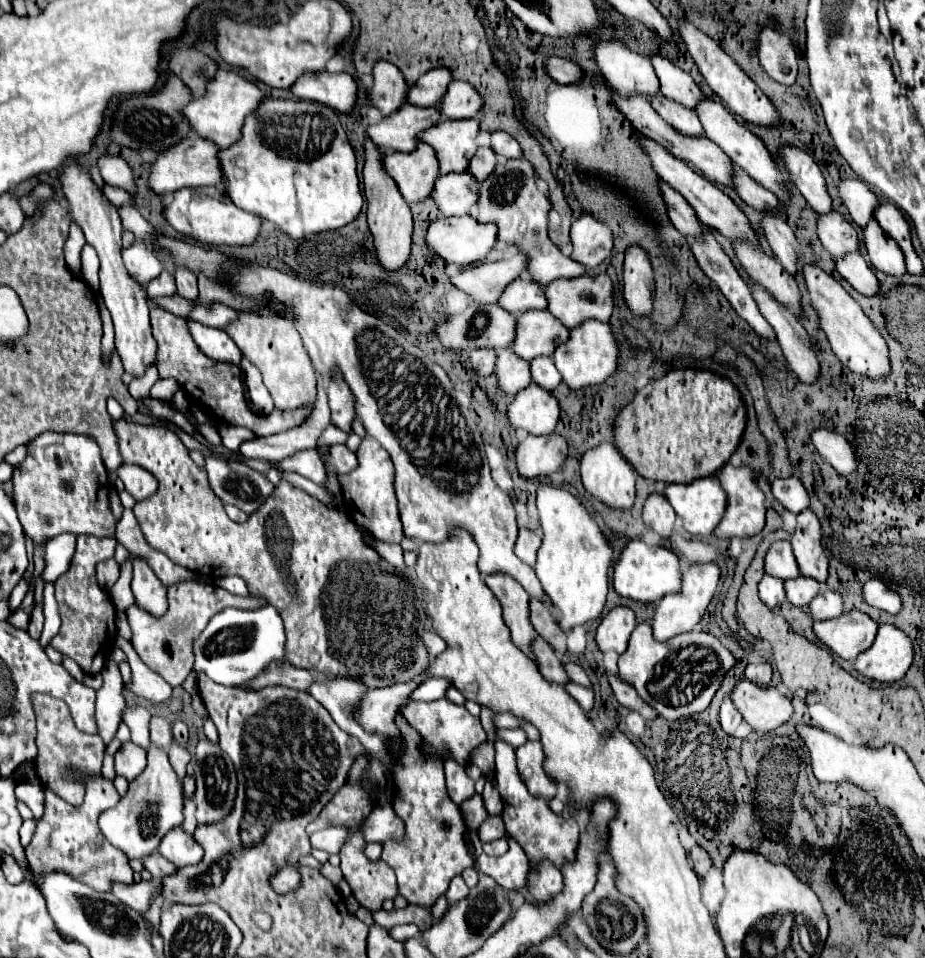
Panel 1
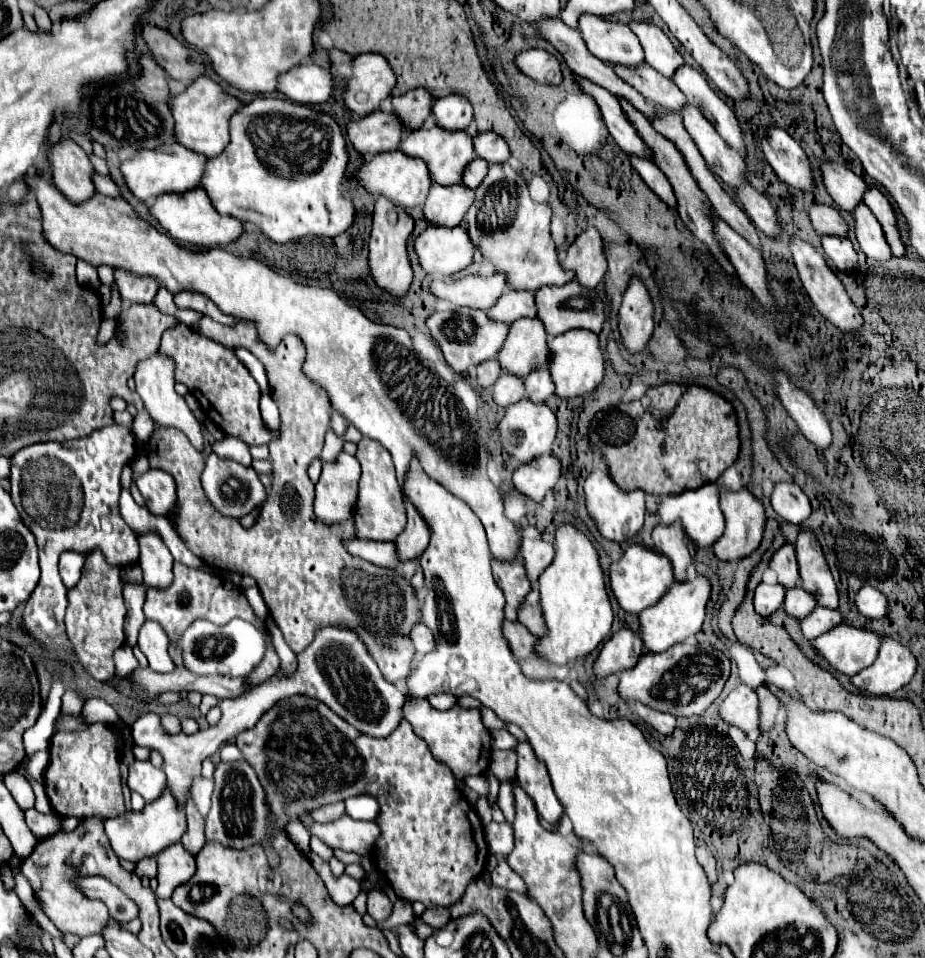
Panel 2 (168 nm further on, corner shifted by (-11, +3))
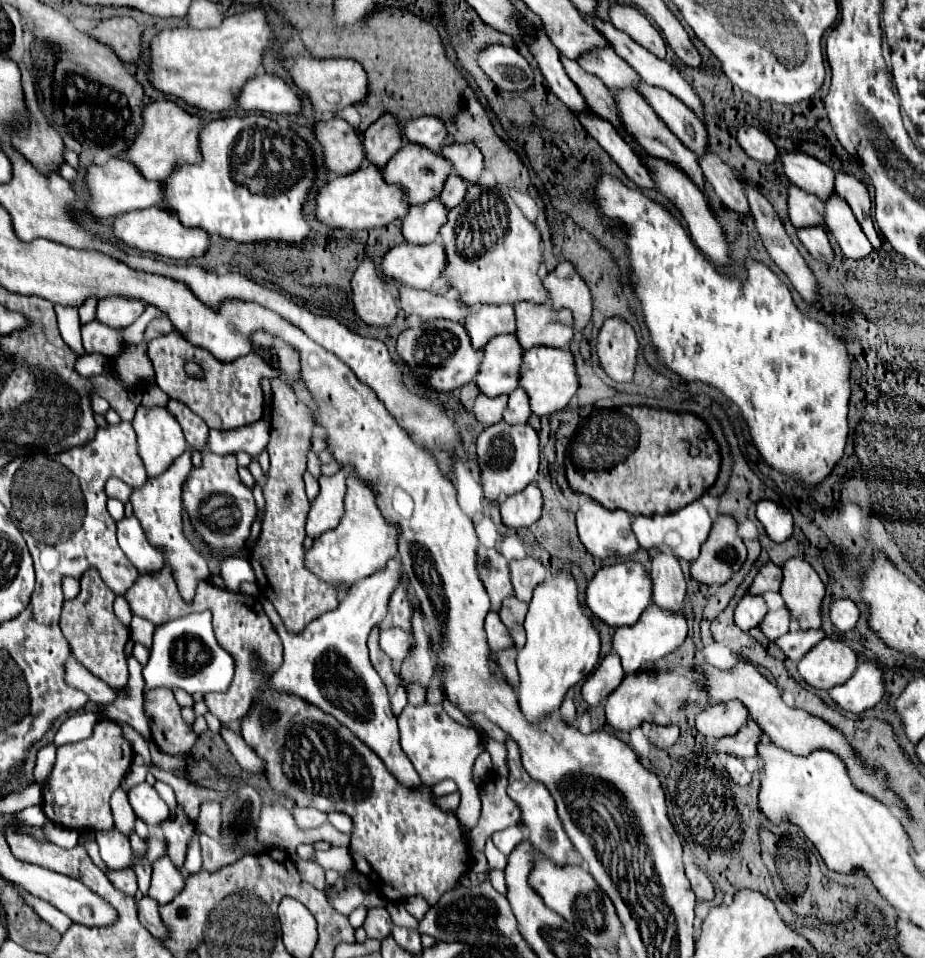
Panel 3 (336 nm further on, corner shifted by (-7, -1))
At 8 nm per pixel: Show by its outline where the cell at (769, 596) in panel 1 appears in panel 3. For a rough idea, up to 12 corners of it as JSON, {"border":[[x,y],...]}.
{"border":[[747,593],[735,609],[735,623],[749,631],[767,613],[763,597]]}

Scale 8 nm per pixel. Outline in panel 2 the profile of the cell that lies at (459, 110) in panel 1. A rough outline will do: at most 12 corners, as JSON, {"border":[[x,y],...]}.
{"border":[[459,95],[433,103],[437,125],[463,131],[473,121],[471,103]]}

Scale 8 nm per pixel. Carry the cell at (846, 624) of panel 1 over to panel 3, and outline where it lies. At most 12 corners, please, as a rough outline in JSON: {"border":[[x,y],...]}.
{"border":[[839,639],[819,641],[797,671],[809,687],[843,685],[857,655]]}

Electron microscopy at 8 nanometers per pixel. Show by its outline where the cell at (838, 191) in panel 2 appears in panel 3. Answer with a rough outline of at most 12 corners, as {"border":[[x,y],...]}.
{"border":[[779,149],[783,173],[821,201],[835,173],[803,151]]}

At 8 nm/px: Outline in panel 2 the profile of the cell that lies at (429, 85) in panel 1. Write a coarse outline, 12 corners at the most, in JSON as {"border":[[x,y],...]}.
{"border":[[427,89],[393,99],[407,131],[429,119],[435,97]]}

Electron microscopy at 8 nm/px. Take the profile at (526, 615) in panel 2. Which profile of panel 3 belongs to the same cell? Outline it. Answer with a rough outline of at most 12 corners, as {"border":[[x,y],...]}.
{"border":[[507,597],[499,609],[517,649],[525,645],[527,603]]}

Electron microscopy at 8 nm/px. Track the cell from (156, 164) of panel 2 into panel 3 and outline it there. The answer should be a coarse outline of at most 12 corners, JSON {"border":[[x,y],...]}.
{"border":[[109,159],[87,169],[95,219],[147,209],[161,201],[161,183],[131,163]]}

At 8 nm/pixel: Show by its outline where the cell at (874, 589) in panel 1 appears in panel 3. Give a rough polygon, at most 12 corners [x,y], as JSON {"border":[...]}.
{"border":[[833,601],[829,617],[835,629],[847,633],[859,619],[853,601]]}

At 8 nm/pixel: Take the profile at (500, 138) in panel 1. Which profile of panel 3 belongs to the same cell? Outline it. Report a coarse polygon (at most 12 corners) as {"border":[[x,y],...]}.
{"border":[[447,143],[439,155],[455,175],[477,181],[483,155],[473,143]]}

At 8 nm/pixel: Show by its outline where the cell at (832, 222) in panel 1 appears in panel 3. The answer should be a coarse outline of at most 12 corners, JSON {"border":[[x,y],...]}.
{"border":[[789,185],[789,219],[799,227],[823,225],[823,201]]}

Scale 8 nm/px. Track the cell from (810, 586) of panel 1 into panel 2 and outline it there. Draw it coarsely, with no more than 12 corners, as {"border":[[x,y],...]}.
{"border":[[801,585],[787,589],[783,609],[789,615],[805,617],[815,609]]}

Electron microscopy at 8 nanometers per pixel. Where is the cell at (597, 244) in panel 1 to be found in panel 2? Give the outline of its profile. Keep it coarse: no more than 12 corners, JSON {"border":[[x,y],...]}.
{"border":[[585,229],[567,249],[563,267],[585,287],[607,271],[603,239]]}

